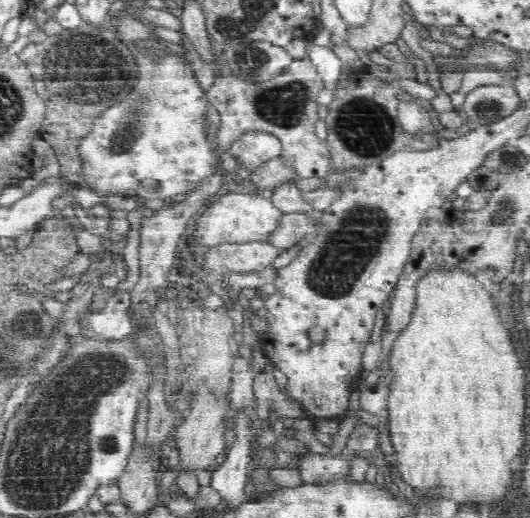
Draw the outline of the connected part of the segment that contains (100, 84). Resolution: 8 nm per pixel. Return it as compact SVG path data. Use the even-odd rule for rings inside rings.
M82 24L72 29L62 30L55 36L47 36L41 43L30 42L18 53L18 57L32 73L35 90L46 104L46 115L41 123L39 137L48 141L60 164L59 177L69 183L87 187L88 180L82 172L80 143L92 131L92 125L104 115L112 105L122 101L139 80L139 68L132 52L116 38L114 28Z

